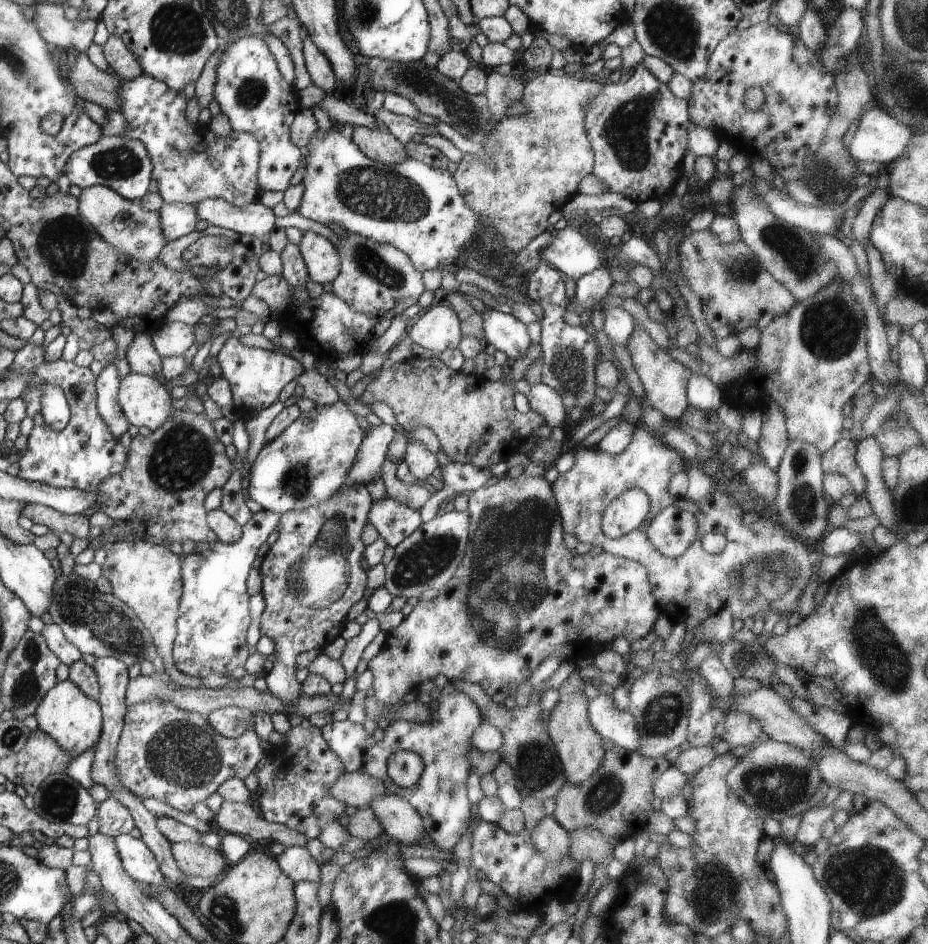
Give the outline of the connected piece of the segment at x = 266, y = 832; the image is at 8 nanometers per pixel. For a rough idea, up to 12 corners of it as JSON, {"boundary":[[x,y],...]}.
{"boundary":[[224,801],[215,812],[219,833],[306,847],[304,834],[269,823],[254,803]]}

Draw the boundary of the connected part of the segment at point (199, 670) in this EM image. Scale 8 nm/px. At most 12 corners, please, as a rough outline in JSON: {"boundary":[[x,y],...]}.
{"boundary":[[282,513],[196,543],[173,661],[203,679],[248,660],[252,562]]}

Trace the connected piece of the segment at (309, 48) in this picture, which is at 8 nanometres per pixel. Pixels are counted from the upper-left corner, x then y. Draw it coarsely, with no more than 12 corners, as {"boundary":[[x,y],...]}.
{"boundary":[[308,36],[305,66],[312,84],[332,95],[336,77],[328,59]]}

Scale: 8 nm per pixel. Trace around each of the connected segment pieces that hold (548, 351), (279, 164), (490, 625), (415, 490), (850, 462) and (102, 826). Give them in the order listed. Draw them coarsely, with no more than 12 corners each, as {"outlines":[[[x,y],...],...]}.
{"outlines":[[[546,262],[524,293],[544,309],[541,382],[568,410],[594,402],[602,355],[565,321],[572,290]],[[262,37],[226,47],[213,96],[261,143],[257,181],[281,191],[303,156],[302,107]],[[553,485],[467,494],[462,562],[382,636],[375,699],[497,705],[661,615],[632,559],[568,549]],[[386,455],[381,478],[387,494],[420,509],[433,494],[425,484],[406,485],[399,463]],[[843,437],[821,454],[826,473],[845,477],[857,496],[866,479],[856,442]],[[108,797],[97,806],[98,833],[116,838],[135,827],[130,811]]]}

